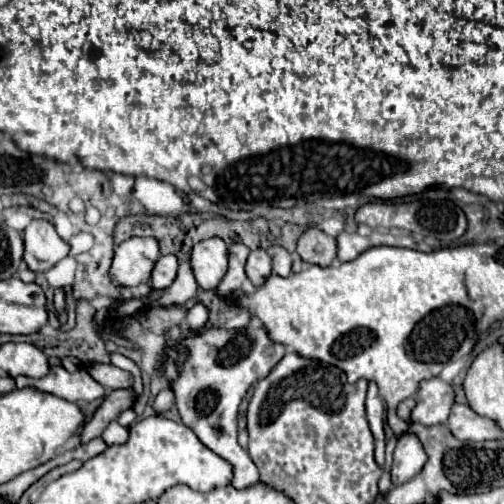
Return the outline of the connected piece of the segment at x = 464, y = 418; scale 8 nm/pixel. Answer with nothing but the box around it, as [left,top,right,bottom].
[448,403,502,441]

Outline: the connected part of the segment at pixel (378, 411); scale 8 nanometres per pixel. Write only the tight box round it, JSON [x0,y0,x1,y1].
[366,381,384,467]

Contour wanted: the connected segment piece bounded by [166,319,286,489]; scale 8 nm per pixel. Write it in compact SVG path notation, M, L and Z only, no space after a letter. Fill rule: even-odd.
M252 319L246 329L222 329L210 325L184 339L168 337L166 349L170 349L170 343L182 343L188 353L186 361L180 365L178 377L170 383L182 423L190 427L210 451L232 465L232 485L236 489L258 483L258 469L236 439L236 413L246 391L278 365L286 347L274 343L258 319Z

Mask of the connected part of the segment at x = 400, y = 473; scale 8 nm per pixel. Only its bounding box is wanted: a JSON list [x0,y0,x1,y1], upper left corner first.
[392,433,426,485]

